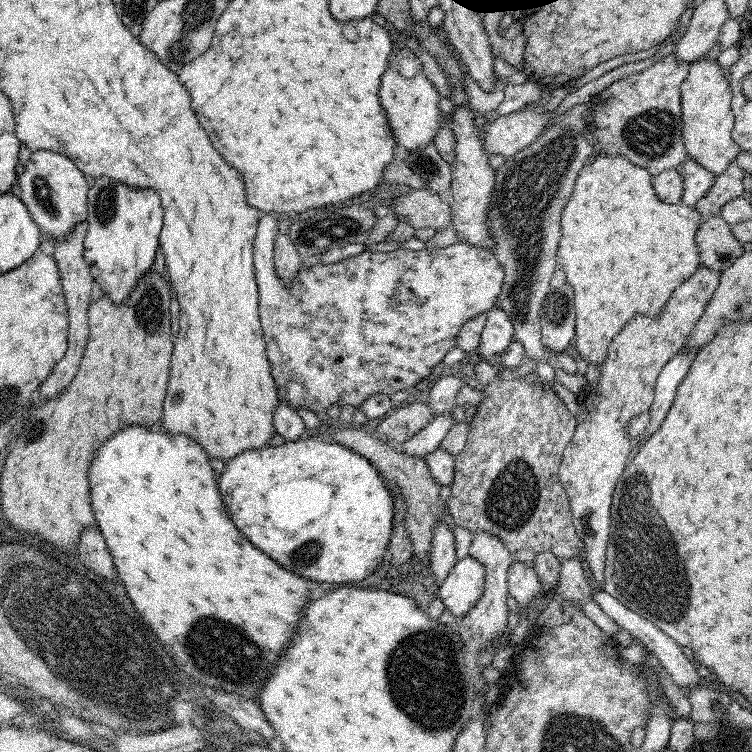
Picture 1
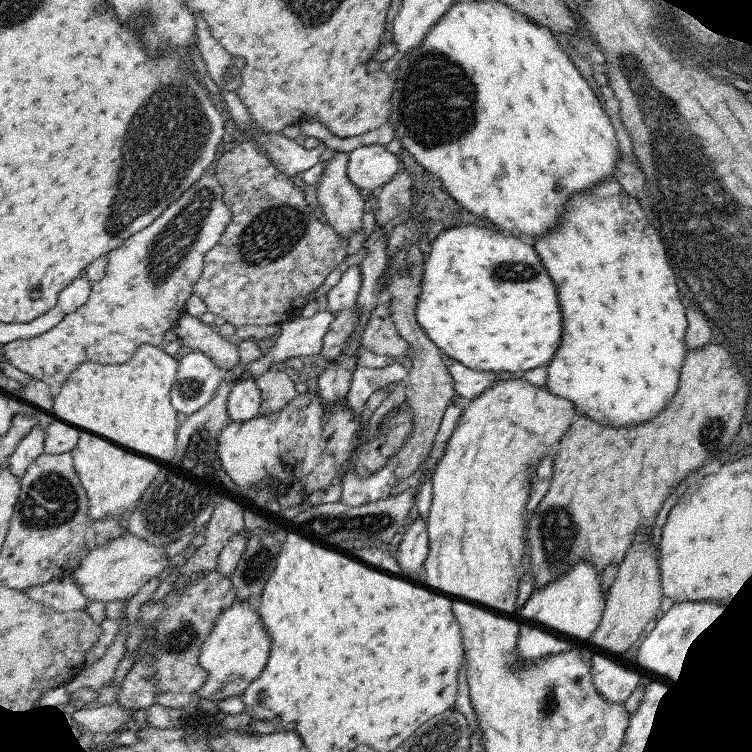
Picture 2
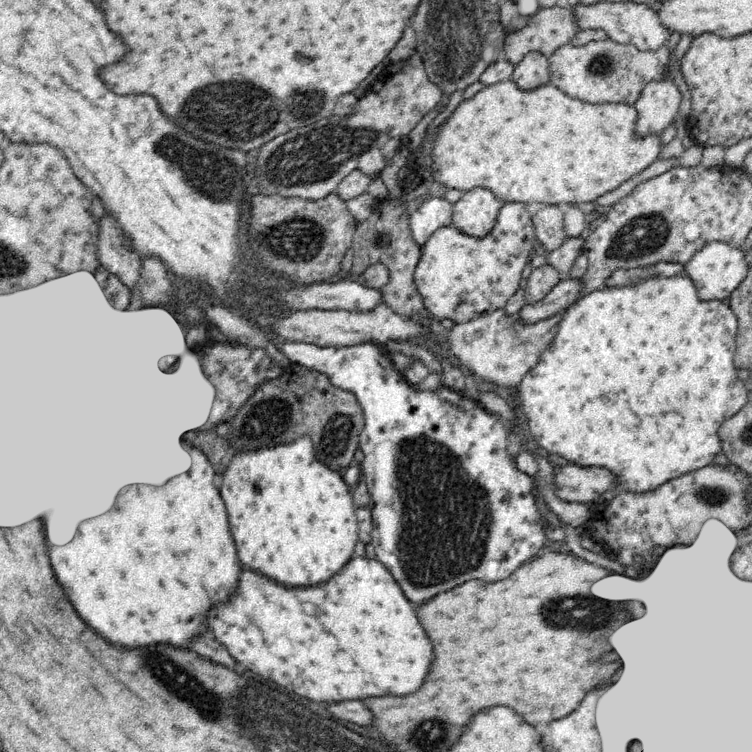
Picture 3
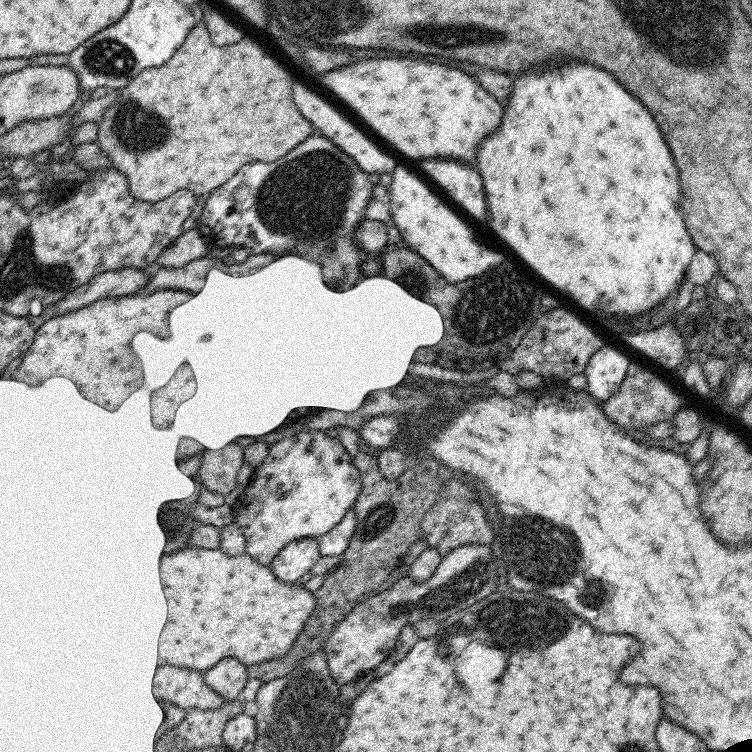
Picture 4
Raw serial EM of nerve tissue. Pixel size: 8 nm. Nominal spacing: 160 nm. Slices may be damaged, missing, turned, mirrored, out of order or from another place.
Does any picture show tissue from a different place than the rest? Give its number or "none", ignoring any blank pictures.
none

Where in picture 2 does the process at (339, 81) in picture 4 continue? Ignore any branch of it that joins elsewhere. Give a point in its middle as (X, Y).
(619, 358)

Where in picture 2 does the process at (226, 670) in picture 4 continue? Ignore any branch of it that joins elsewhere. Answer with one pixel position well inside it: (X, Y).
(61, 436)

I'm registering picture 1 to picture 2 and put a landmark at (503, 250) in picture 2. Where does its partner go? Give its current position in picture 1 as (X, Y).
(307, 563)

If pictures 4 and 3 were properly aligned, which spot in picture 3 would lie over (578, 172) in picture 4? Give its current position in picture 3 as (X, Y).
(157, 585)

